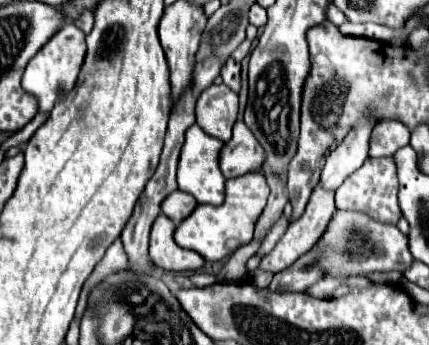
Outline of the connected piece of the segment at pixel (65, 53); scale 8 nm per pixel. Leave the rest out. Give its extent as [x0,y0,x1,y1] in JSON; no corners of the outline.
[23,21,85,113]

